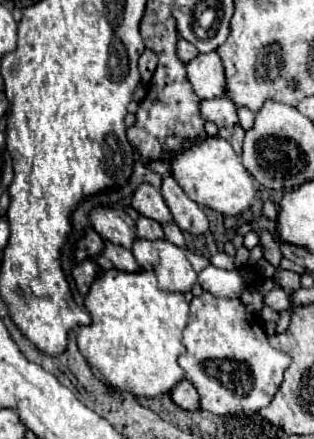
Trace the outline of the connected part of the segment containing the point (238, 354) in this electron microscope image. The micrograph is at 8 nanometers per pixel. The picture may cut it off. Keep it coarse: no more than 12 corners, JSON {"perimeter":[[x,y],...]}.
{"perimeter":[[241,299],[191,301],[179,357],[213,415],[267,407],[291,365]]}

